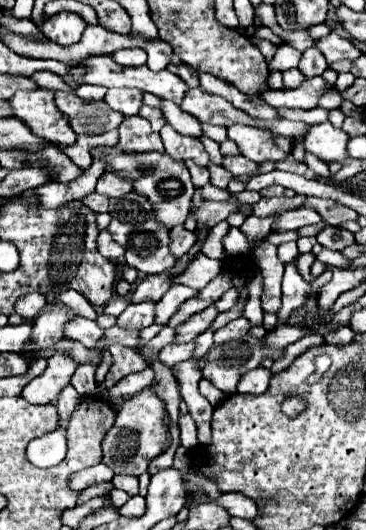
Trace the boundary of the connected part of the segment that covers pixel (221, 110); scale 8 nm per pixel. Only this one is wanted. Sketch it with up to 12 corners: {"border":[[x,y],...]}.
{"border":[[190,88],[182,106],[200,122],[244,124],[292,138],[292,120],[256,120],[228,100]]}

